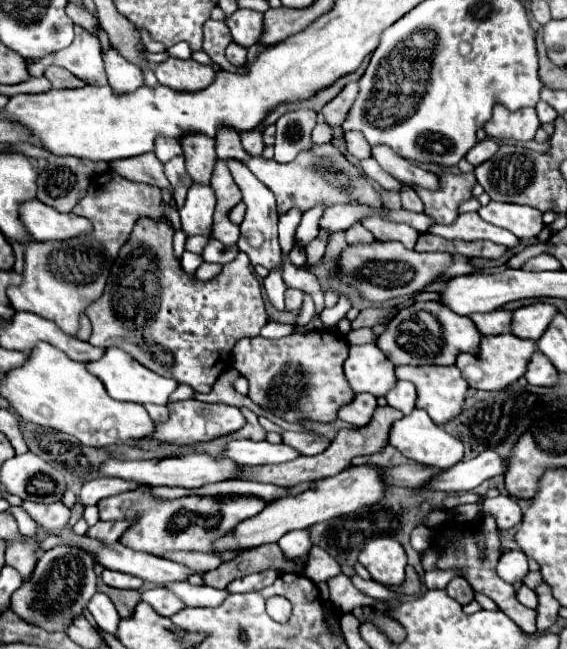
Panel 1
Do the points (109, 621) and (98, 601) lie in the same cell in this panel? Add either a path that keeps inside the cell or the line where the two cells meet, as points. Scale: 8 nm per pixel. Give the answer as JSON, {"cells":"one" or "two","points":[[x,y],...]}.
{"cells":"one","points":[[109,616]]}

